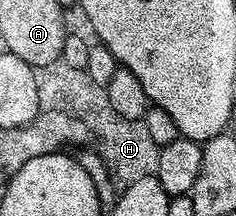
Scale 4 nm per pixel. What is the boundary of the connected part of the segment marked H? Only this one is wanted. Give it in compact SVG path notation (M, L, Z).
M60 59L42 66L36 72L35 78L40 110L44 113L65 111L65 115L73 115L73 119L81 119L81 123L89 127L97 145L99 141L98 152L116 182L130 183L137 179L155 176L160 145L153 143L153 138L150 137L149 131L145 131L142 121L121 119L121 115L113 111L106 88L93 83L86 69L69 67L69 63Z

